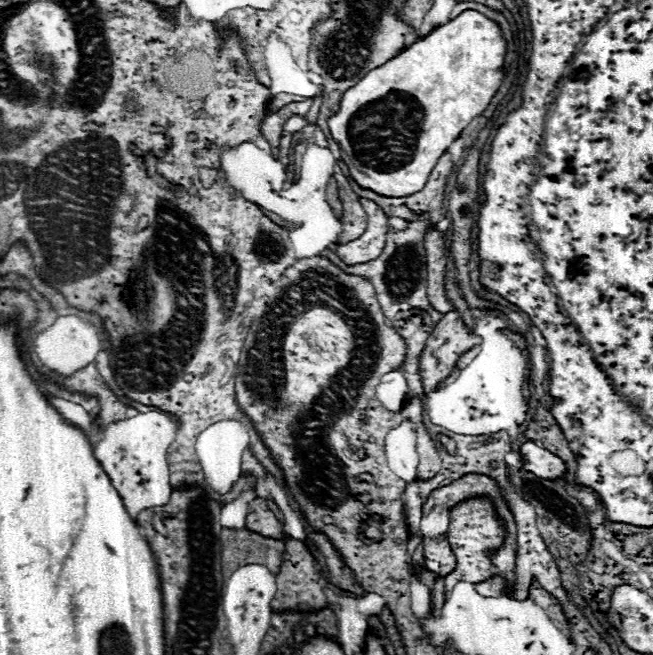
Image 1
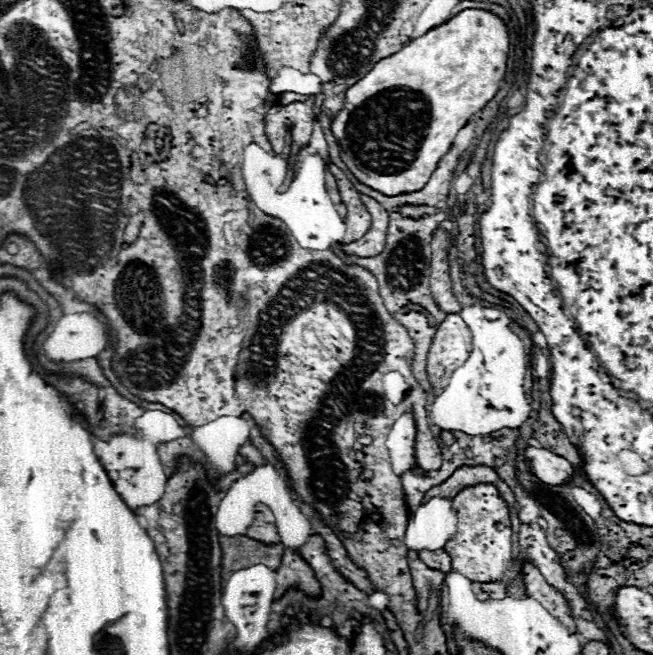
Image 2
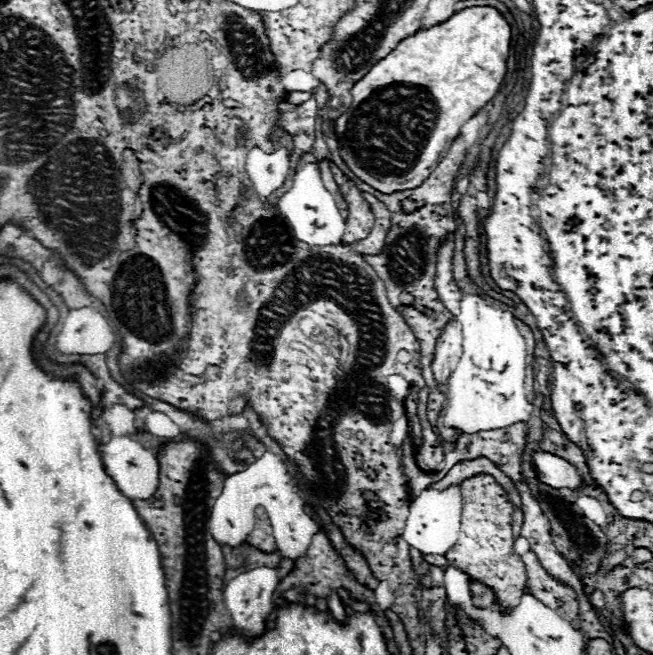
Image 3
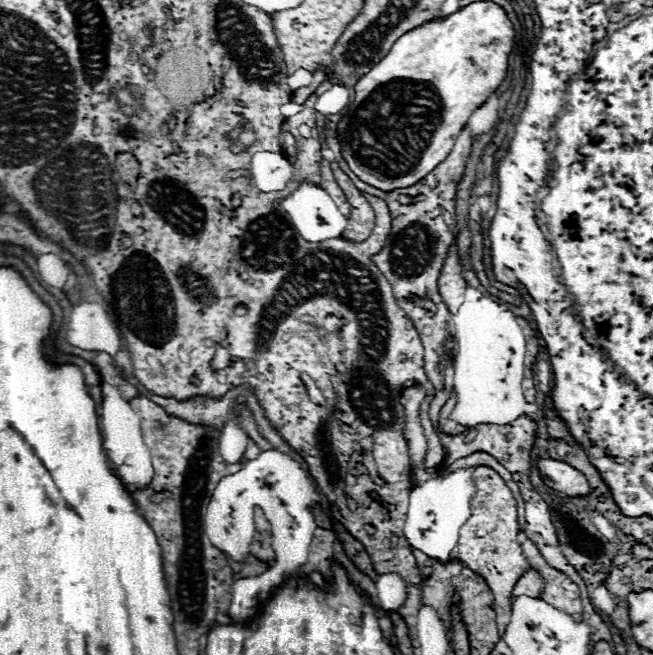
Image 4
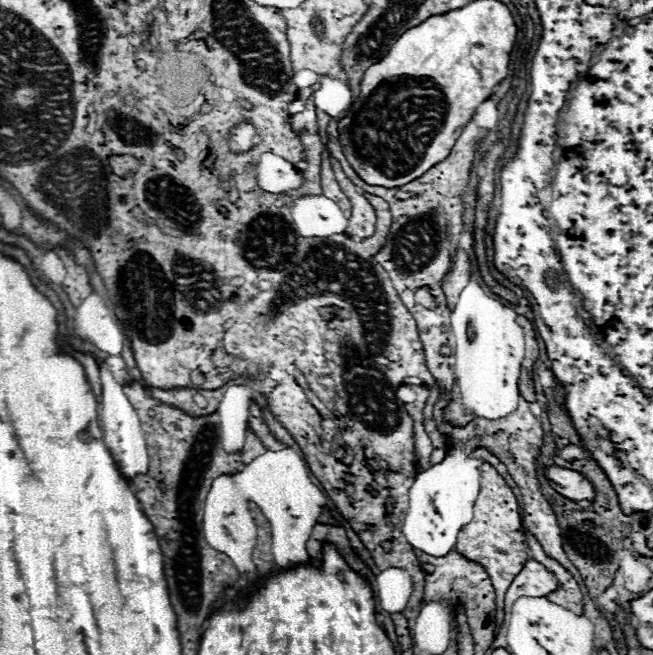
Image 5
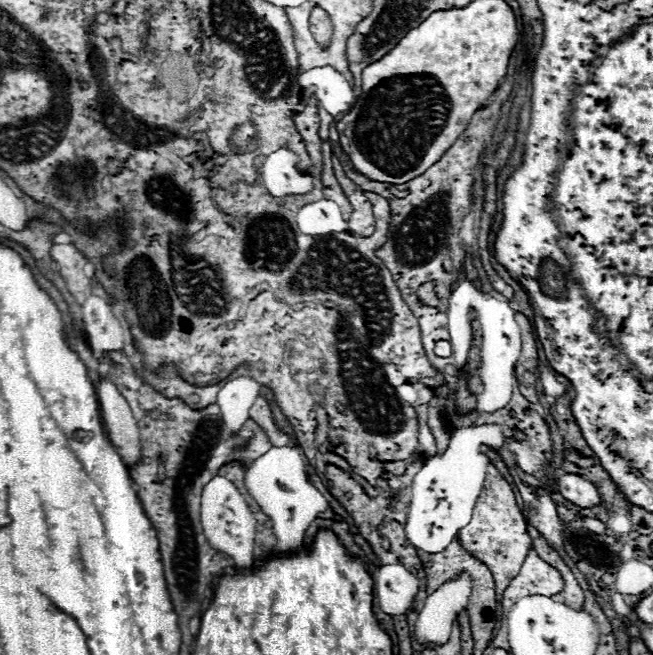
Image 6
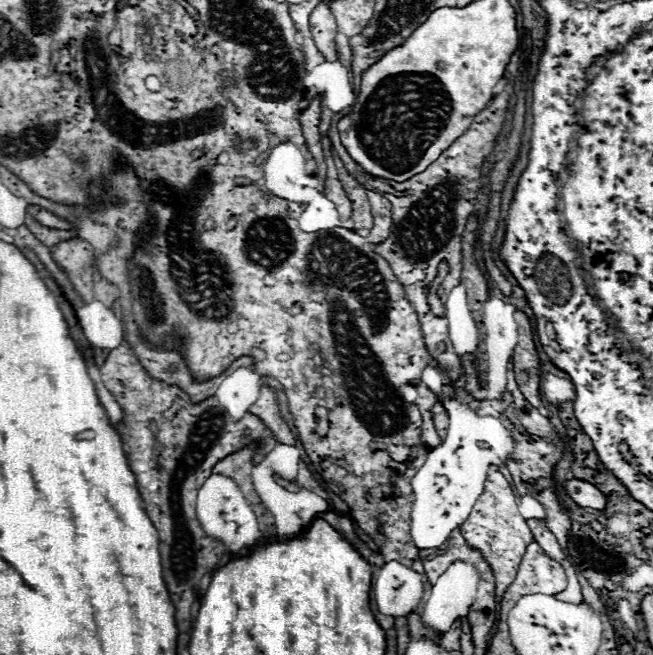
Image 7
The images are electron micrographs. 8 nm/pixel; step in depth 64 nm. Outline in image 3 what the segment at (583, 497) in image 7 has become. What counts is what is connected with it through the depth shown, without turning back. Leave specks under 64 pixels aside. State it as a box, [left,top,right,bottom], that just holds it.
[532,452,582,490]

